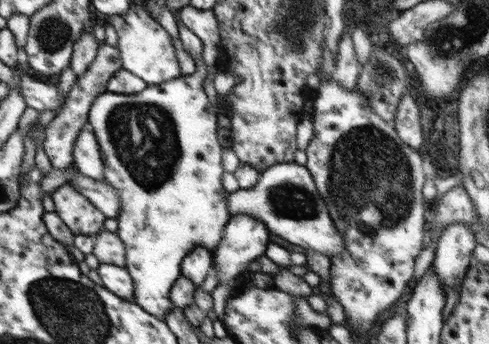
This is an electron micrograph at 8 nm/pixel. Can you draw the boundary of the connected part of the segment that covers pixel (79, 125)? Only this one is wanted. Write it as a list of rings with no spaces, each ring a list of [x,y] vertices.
[[[103,42],[99,43],[93,61],[75,80],[67,92],[60,112],[54,116],[54,119],[47,126],[47,139],[44,141],[44,152],[54,170],[65,171],[65,169],[71,167],[73,145],[77,135],[86,123],[91,104],[97,95],[106,90],[108,80],[121,67],[122,63],[118,54],[118,48],[109,46]]]

